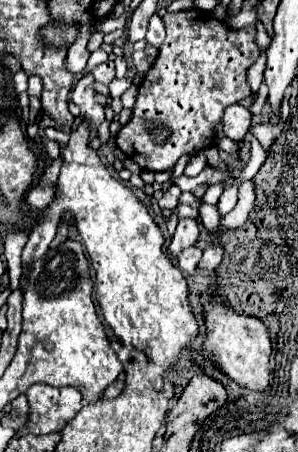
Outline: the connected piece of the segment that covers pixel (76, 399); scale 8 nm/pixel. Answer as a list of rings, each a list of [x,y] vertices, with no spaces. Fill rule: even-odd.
[[[33,384],[25,396],[29,402],[29,420],[17,436],[59,432],[81,410],[83,398],[77,388],[49,388],[47,384]]]

